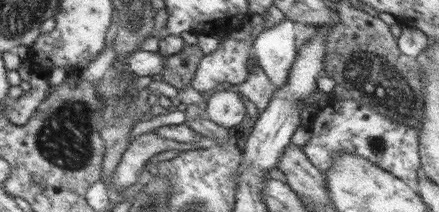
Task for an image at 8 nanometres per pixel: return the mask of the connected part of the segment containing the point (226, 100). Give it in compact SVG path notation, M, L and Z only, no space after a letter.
M226 89L214 92L206 103L206 117L235 132L246 117L246 107L240 93Z

